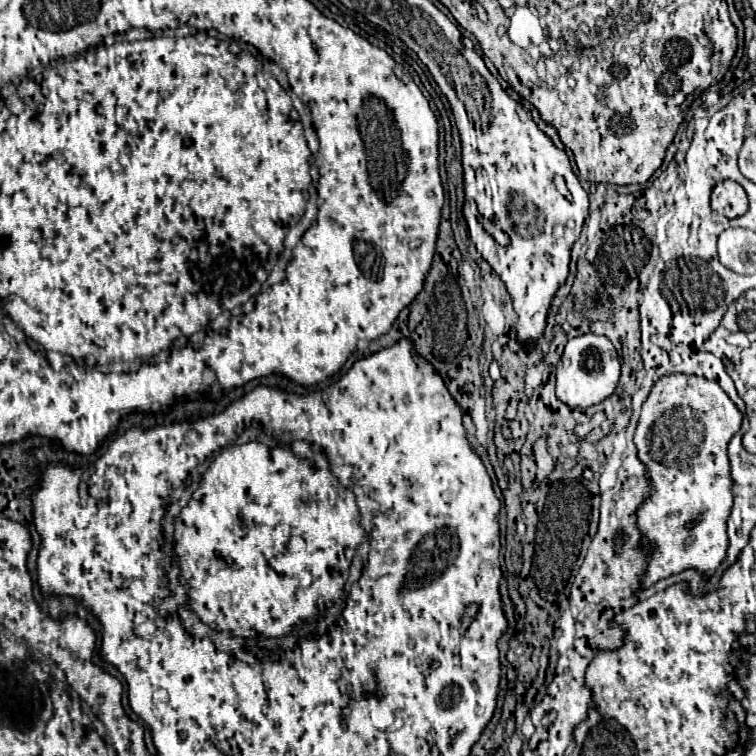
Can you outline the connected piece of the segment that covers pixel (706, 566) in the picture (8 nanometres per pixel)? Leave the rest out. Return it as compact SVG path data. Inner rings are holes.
M670 374L662 376L652 386L650 396L642 404L642 414L634 434L638 458L648 466L650 480L656 488L656 492L638 510L638 526L642 528L646 540L656 544L642 586L648 588L660 578L678 574L686 568L696 568L704 572L704 576L710 576L724 560L728 548L726 518L732 510L732 480L730 480L726 446L730 438L738 432L740 424L742 424L742 412L716 382L698 376ZM690 520L696 520L694 530L684 528L684 524Z

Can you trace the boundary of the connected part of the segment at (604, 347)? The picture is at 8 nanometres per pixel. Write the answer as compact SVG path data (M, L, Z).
M582 334L568 340L564 354L556 366L556 396L560 402L572 408L588 408L606 400L614 392L618 376L620 360L612 342L606 336Z

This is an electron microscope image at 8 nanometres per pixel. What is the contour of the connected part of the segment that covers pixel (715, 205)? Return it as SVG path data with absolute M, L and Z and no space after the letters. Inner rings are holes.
M724 180L712 190L712 210L726 216L738 218L748 210L748 196L738 182Z

